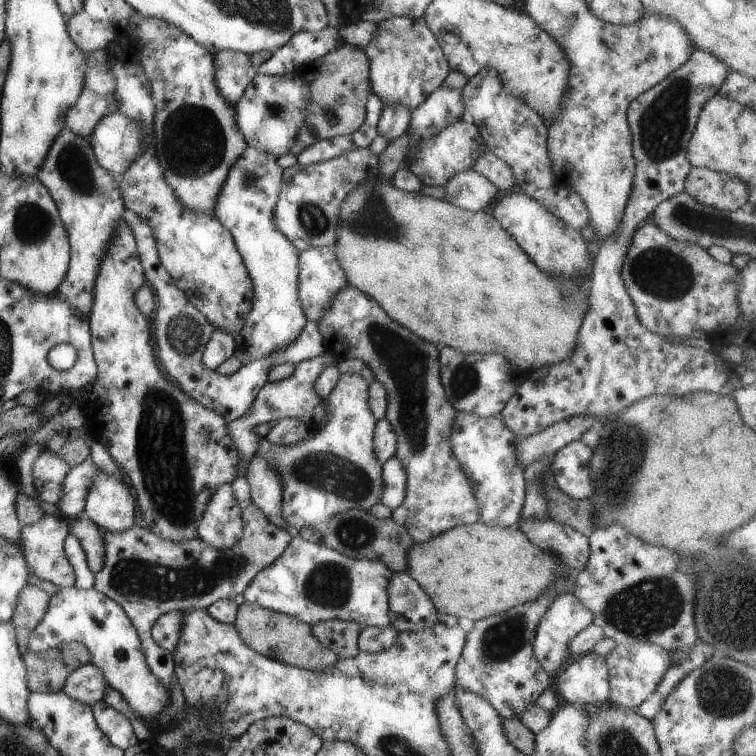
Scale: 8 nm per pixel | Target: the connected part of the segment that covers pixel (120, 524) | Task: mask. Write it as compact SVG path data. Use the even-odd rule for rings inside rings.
M98 468L88 488L84 515L107 532L124 532L136 525L137 501L126 480Z

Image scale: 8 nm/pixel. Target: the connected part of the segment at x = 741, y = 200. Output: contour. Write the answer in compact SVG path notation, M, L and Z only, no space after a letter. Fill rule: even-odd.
M694 167L685 181L685 192L698 202L724 212L736 212L748 205L750 190L736 176Z

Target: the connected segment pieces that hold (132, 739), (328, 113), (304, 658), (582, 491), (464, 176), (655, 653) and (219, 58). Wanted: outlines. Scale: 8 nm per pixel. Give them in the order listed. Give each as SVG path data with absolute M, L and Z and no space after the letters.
M104 700L94 704L93 712L98 727L116 748L124 751L139 742L130 720Z
M341 43L339 48L322 56L301 71L310 90L310 104L304 124L300 126L292 148L288 150L294 156L306 151L312 144L336 136L348 136L356 133L364 124L368 96L372 93L369 76L369 60L364 48Z
M244 602L238 607L237 618L233 623L242 641L257 654L279 662L310 671L323 671L338 662L338 656L325 648L312 634L312 627L297 621L288 614L274 612Z
M574 440L560 448L552 460L549 470L559 490L574 500L589 498L594 492L590 474L592 448L582 440Z
M470 168L456 172L444 187L443 200L468 211L484 210L499 191L488 178Z
M634 643L617 645L606 657L609 670L609 702L626 709L636 710L648 696L651 696L662 681L672 660L670 654L653 643Z
M222 50L213 55L214 82L218 92L228 104L235 106L244 94L246 86L257 74L250 55L234 50Z

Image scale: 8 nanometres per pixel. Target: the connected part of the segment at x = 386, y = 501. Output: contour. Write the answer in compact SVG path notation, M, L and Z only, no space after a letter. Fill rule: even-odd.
M392 456L382 466L382 496L380 504L383 504L394 511L406 497L406 470L402 462Z

